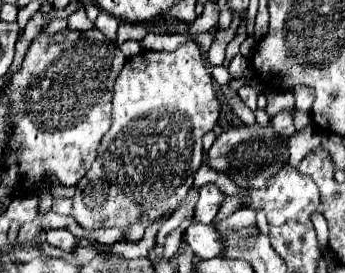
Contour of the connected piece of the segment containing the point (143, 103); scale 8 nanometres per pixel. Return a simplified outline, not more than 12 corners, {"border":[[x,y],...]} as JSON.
{"border":[[200,47],[144,49],[80,179],[84,229],[176,209],[220,113]]}

